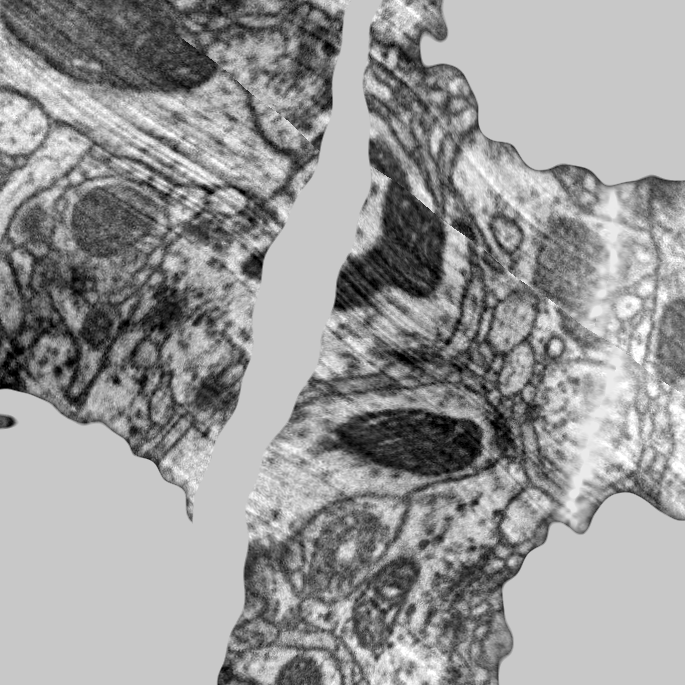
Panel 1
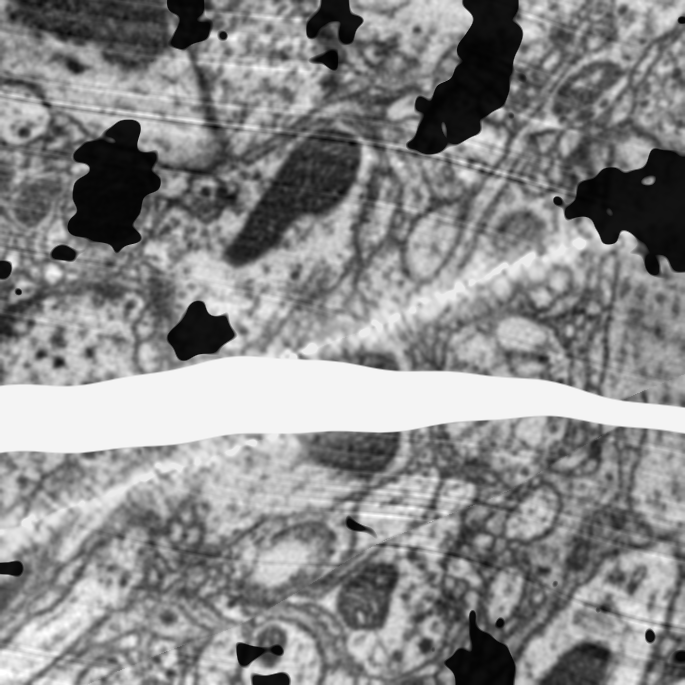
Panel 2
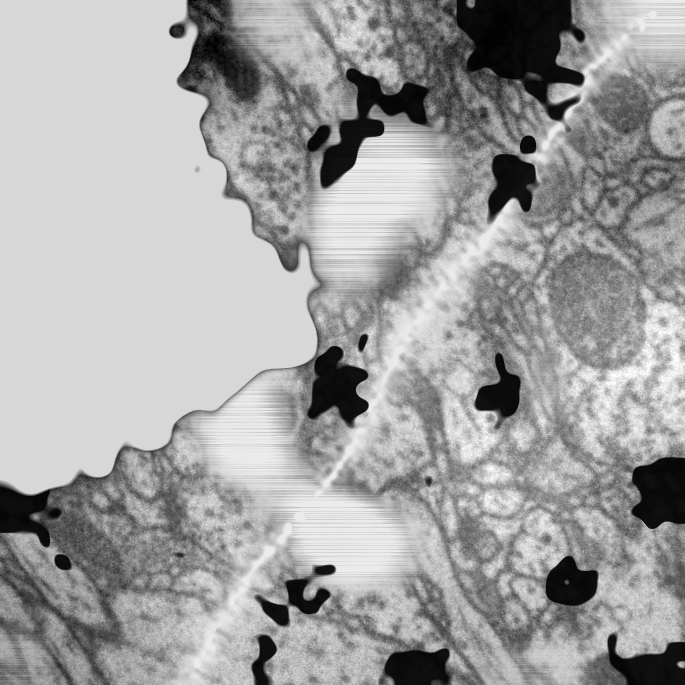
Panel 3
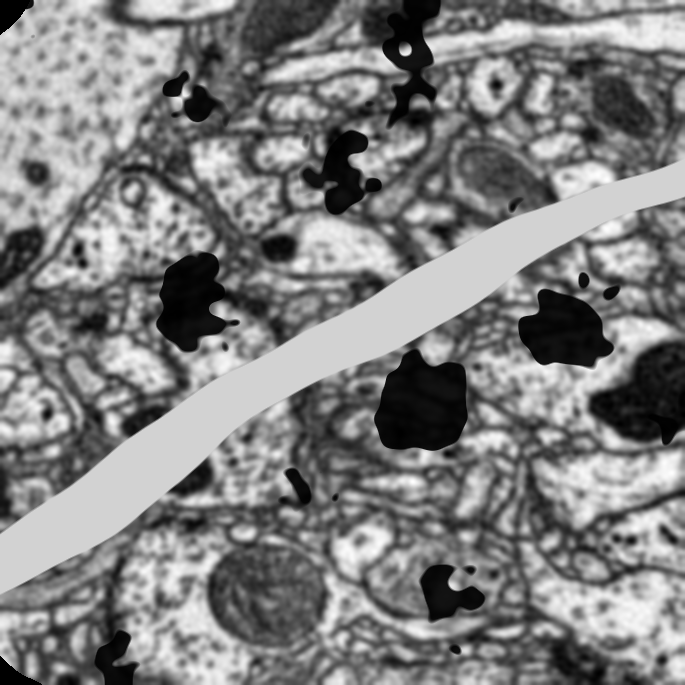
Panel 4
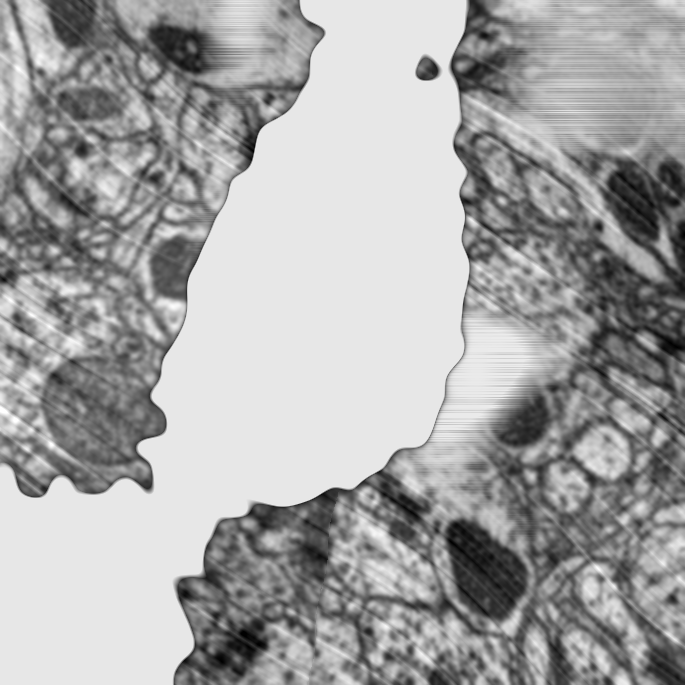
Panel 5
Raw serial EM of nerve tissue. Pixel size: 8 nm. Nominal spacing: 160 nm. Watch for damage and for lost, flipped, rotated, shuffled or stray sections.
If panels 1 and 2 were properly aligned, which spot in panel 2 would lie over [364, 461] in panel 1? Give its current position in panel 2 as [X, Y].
[299, 485]

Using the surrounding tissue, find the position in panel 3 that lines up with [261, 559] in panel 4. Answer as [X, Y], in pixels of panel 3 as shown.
[570, 329]

